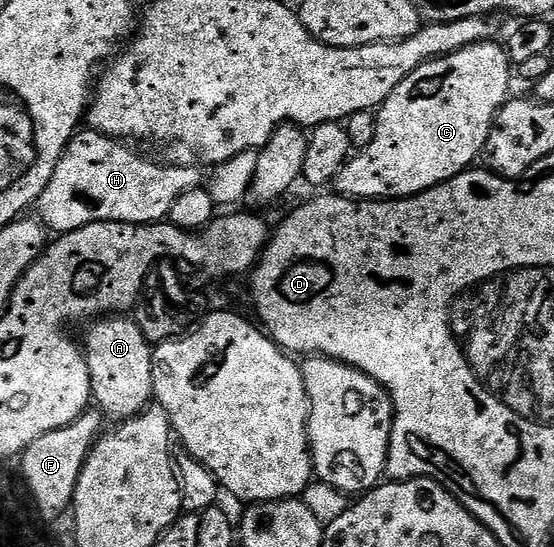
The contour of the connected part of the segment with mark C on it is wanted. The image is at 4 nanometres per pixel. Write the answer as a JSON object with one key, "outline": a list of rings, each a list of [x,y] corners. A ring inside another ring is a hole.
{"outline":[[[493,39],[482,40],[479,44],[464,46],[464,50],[456,50],[439,60],[430,60],[426,64],[421,64],[416,70],[412,70],[412,74],[408,74],[408,78],[404,78],[404,82],[400,82],[400,86],[396,86],[396,90],[392,90],[392,94],[388,94],[388,98],[382,103],[382,107],[377,109],[376,134],[372,138],[372,142],[368,147],[355,151],[340,170],[336,181],[337,195],[351,200],[405,200],[407,196],[419,196],[422,192],[427,192],[429,188],[435,188],[436,185],[448,182],[459,176],[461,172],[467,171],[473,165],[470,163],[477,156],[479,159],[485,153],[486,143],[490,137],[496,114],[511,95],[510,72],[512,76],[512,65],[505,47],[501,43],[494,43]]]}

